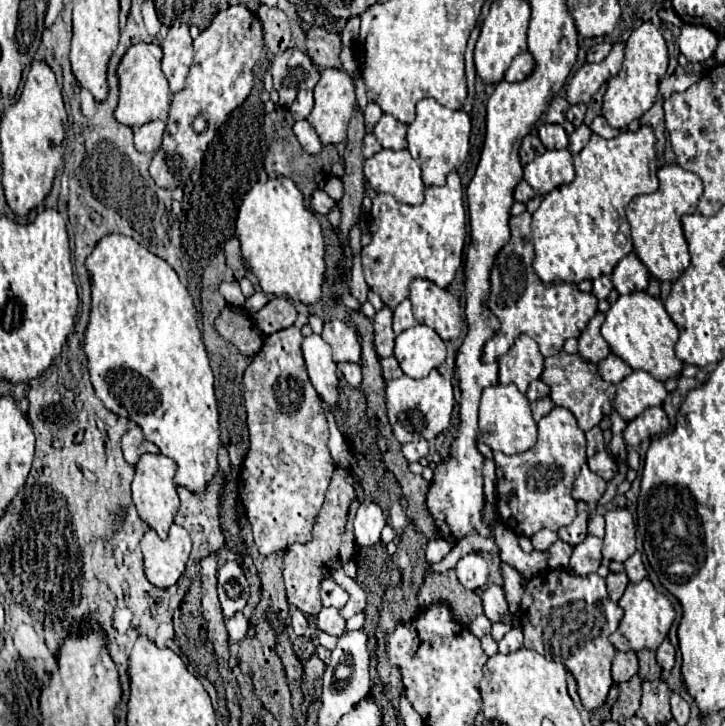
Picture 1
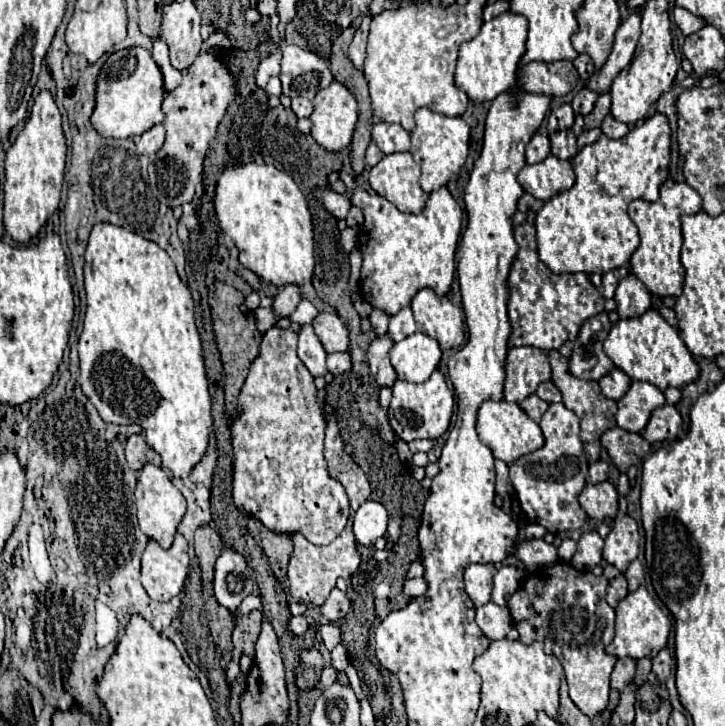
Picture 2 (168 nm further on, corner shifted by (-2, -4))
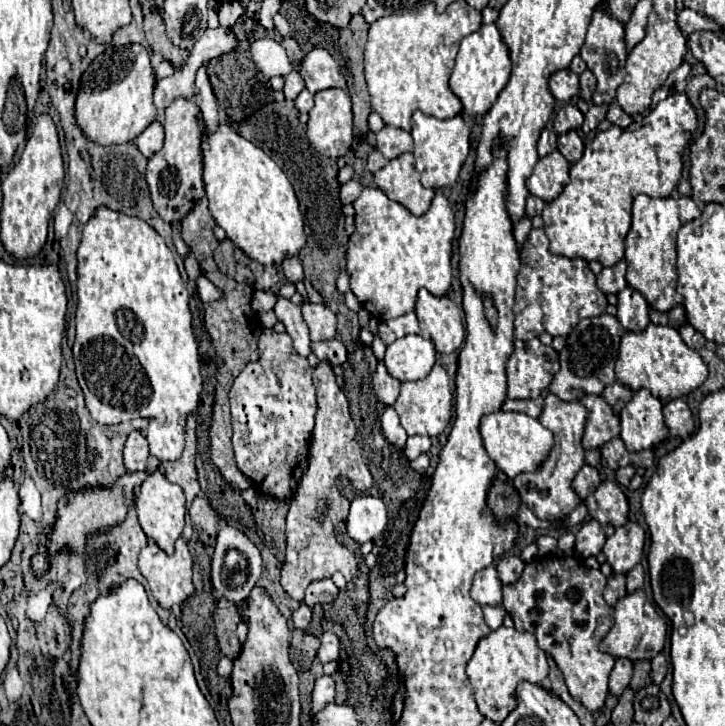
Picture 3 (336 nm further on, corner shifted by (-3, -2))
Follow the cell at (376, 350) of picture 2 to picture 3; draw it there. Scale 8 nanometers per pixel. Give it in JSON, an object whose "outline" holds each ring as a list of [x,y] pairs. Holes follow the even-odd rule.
{"outline":[[[379,362],[377,370],[373,374],[373,390],[379,398],[379,402],[383,402],[385,406],[391,406],[399,396],[399,386],[401,386],[401,382],[395,380],[393,376],[389,376],[385,364]]]}

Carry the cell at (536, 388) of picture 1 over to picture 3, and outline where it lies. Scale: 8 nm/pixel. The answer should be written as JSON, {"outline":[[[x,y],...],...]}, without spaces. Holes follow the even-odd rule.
{"outline":[[[601,314],[595,318],[581,320],[575,330],[567,336],[565,348],[559,352],[561,370],[555,374],[549,392],[557,394],[565,402],[577,402],[585,394],[599,396],[609,384],[615,384],[615,360],[619,354],[619,342],[623,338],[623,326],[617,316]]]}

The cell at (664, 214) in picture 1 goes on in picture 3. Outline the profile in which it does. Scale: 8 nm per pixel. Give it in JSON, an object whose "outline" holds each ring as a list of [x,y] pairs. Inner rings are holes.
{"outline":[[[645,194],[635,196],[633,200],[633,216],[631,216],[631,230],[625,238],[625,260],[627,260],[627,284],[641,292],[641,296],[647,300],[647,304],[659,312],[669,312],[671,308],[675,308],[681,298],[677,300],[677,266],[675,266],[675,242],[677,242],[677,232],[683,224],[695,220],[701,216],[701,210],[697,208],[697,204],[693,202],[693,198],[651,198]]]}

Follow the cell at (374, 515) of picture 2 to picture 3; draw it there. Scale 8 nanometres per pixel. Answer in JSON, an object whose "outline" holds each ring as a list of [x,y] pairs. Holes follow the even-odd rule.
{"outline":[[[355,496],[351,500],[351,510],[345,524],[349,538],[353,538],[357,544],[369,542],[385,530],[387,508],[381,498]]]}

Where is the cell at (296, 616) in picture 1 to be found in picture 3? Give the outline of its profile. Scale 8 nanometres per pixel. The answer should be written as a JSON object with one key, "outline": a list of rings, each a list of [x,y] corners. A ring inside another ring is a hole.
{"outline":[[[301,604],[301,606],[293,612],[291,620],[293,620],[293,626],[295,626],[295,628],[305,630],[305,628],[309,626],[309,622],[311,622],[311,608],[309,608],[307,604]]]}

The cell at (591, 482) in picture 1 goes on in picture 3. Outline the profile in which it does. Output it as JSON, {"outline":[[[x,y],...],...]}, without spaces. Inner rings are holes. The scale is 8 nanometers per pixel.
{"outline":[[[605,480],[587,500],[589,516],[595,518],[601,526],[623,526],[627,524],[627,514],[629,514],[629,504],[623,488],[615,482]]]}

